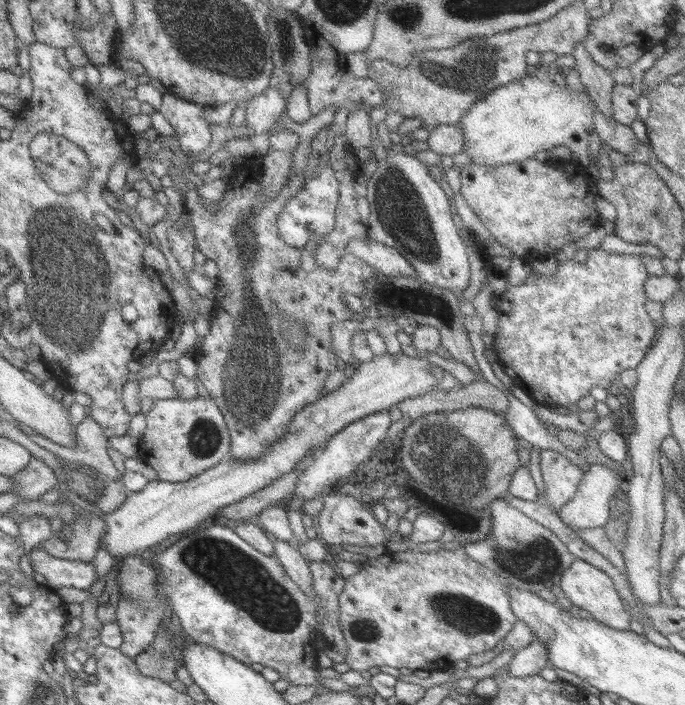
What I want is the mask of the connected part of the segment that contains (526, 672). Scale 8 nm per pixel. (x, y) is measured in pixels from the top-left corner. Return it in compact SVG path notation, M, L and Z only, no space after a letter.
M533 639L527 646L520 648L504 666L508 676L522 678L530 675L539 675L543 668L549 667L546 658L546 649L539 640Z

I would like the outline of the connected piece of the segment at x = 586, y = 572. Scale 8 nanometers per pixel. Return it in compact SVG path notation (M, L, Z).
M574 561L561 574L558 586L573 607L593 616L593 620L616 631L628 630L630 615L623 610L624 605L615 593L610 579L597 568L592 568L582 561Z

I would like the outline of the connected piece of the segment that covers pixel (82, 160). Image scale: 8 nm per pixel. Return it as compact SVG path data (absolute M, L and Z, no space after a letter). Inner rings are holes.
M40 133L35 135L28 144L28 151L34 162L37 175L48 185L48 189L57 194L68 194L75 190L82 190L88 180L91 164L85 152L78 148L71 140L63 136Z

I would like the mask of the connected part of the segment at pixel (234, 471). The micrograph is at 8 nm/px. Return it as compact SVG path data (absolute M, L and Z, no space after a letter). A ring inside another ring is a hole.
M383 354L373 355L371 360L361 362L355 366L354 371L347 372L345 382L341 384L336 391L327 391L313 404L307 404L307 407L299 410L296 416L291 418L287 430L283 432L283 436L273 442L269 446L269 450L259 456L257 460L223 460L200 472L198 475L185 480L185 482L166 483L157 479L147 481L146 485L137 492L129 493L125 500L114 510L105 516L105 525L107 531L100 541L100 546L112 557L127 557L128 555L138 555L146 548L153 546L170 535L180 536L191 530L196 530L206 523L215 519L215 513L228 504L236 503L245 496L265 487L277 477L295 469L295 463L305 455L305 453L313 454L313 450L321 448L321 445L333 435L333 433L343 429L345 425L351 424L353 421L369 416L373 412L387 411L393 404L401 402L406 398L413 398L427 392L427 390L435 389L438 382L429 371L430 364L424 356L412 358L404 355Z

